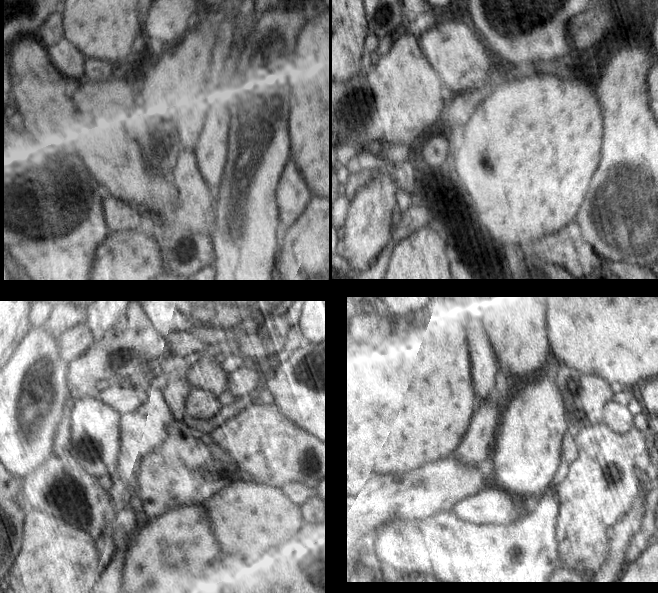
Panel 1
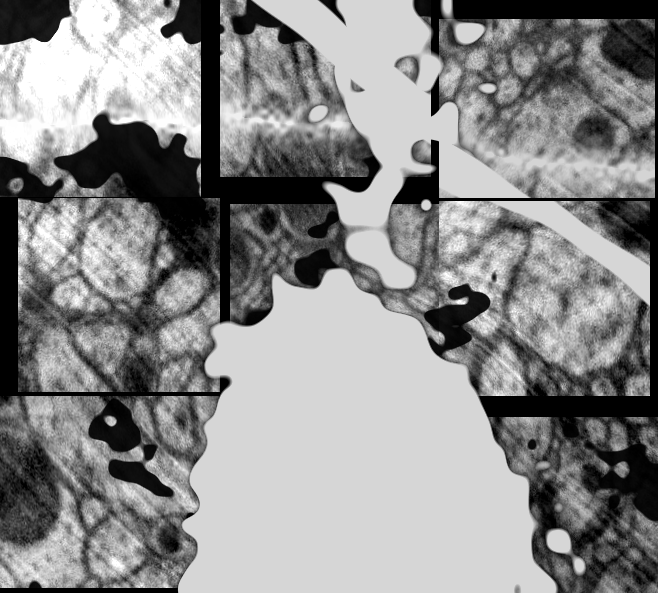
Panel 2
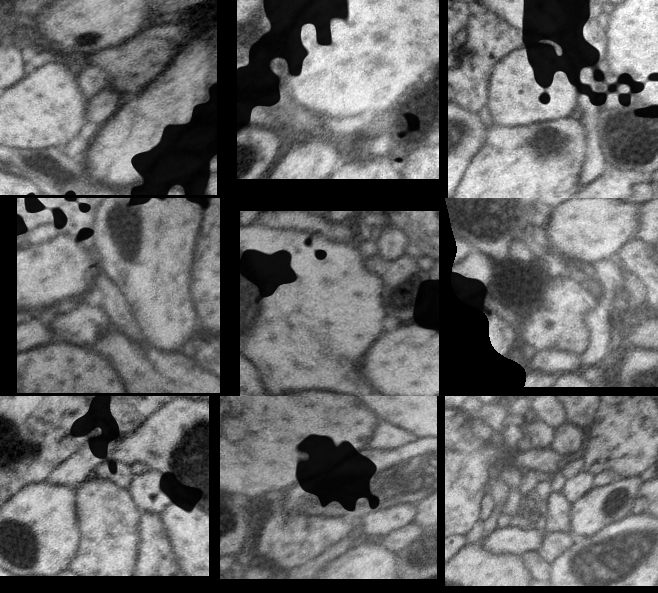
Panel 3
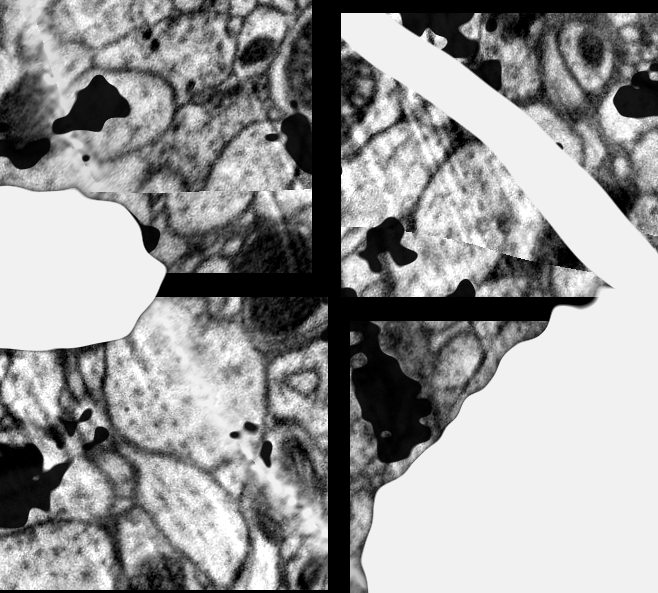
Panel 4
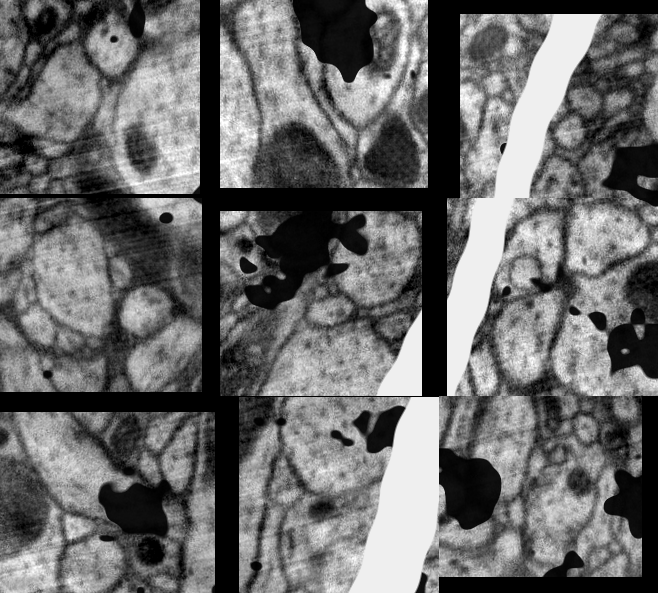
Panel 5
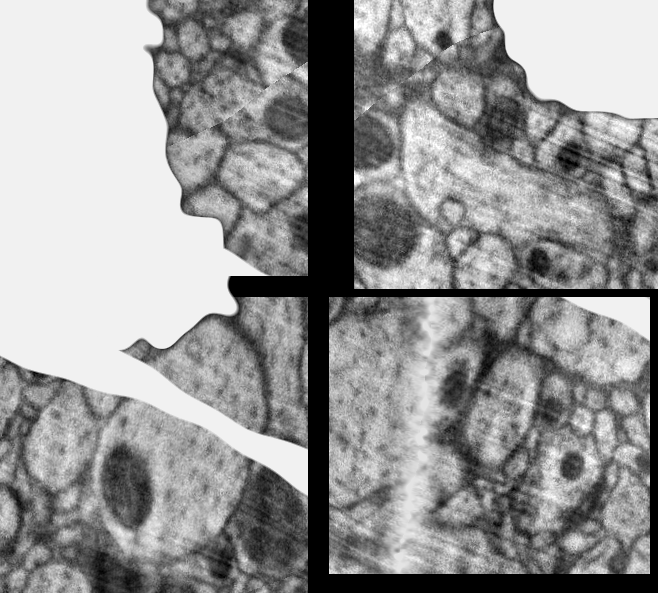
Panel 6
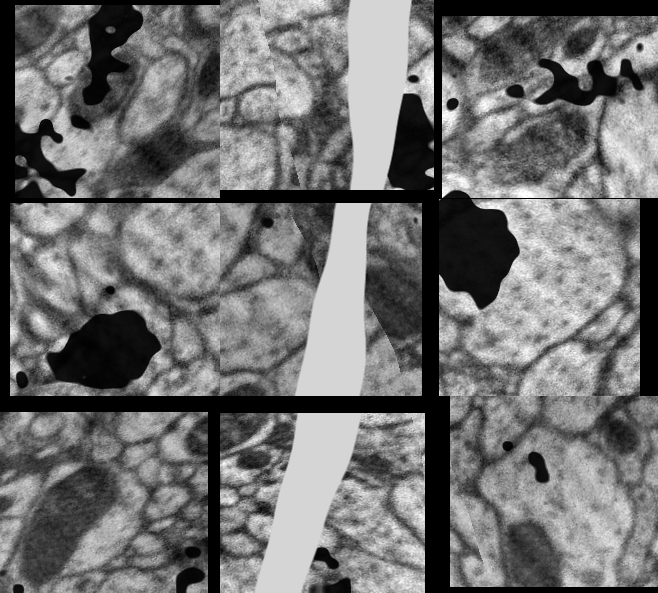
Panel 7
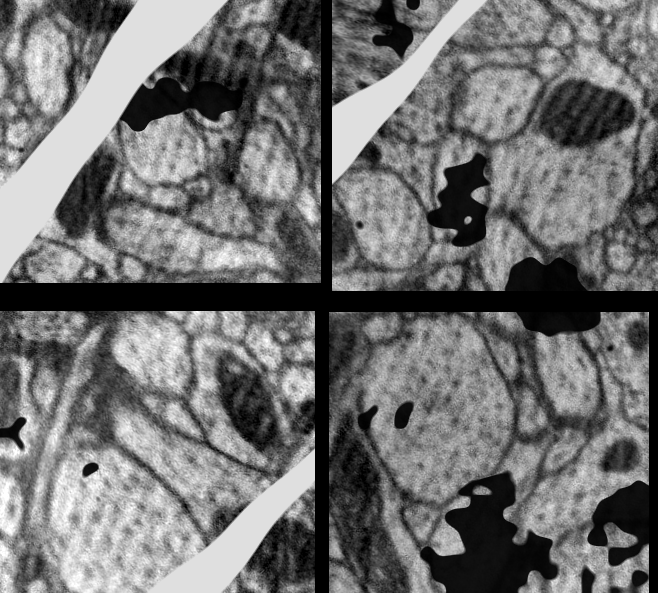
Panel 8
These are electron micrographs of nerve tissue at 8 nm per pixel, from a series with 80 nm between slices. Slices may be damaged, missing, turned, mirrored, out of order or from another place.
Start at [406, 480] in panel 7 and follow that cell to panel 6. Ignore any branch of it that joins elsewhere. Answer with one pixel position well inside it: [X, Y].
[258, 173]

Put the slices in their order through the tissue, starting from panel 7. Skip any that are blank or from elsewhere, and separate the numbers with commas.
7, 4, 3, 8, 1, 5, 2, 6

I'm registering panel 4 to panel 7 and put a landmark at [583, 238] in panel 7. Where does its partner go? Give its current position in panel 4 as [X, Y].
[173, 445]

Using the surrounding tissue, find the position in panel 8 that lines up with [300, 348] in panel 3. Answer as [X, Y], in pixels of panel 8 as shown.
[524, 181]

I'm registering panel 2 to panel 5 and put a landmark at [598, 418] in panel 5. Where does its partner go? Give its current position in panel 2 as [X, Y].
[607, 422]

